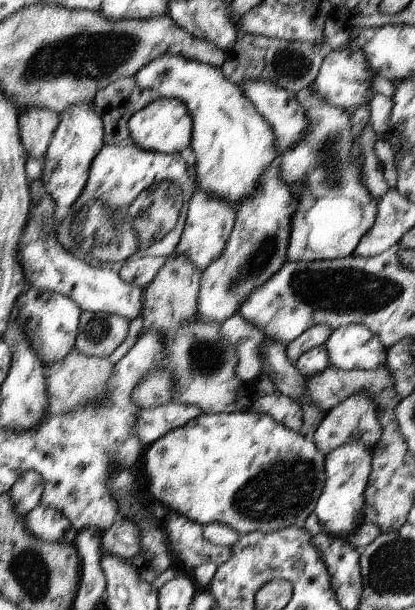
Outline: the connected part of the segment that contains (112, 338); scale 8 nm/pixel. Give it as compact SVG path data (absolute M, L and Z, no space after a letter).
M87 311L81 319L76 348L82 354L100 358L118 354L118 346L130 338L130 326L134 326L130 319L116 314Z

